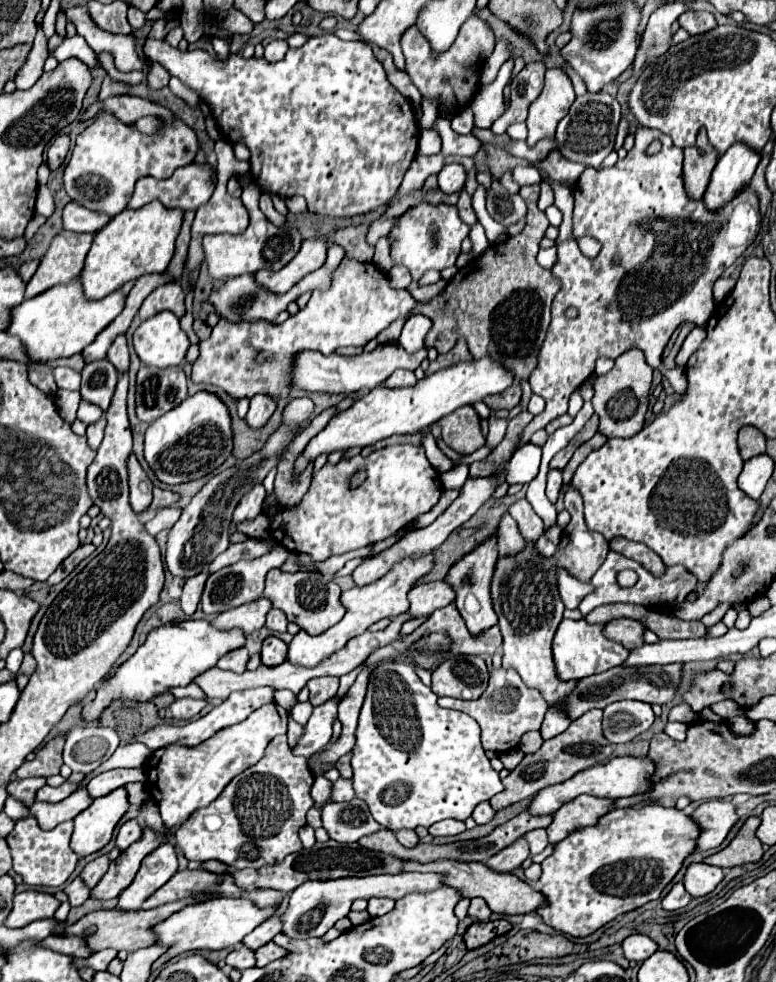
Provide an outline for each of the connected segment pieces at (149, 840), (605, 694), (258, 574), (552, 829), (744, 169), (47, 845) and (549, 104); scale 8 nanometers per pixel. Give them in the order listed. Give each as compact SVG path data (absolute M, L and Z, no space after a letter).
M145 828L143 838L139 842L135 842L133 846L129 846L125 852L121 852L121 856L117 860L111 862L103 880L91 890L91 898L95 898L95 900L117 898L121 894L121 890L125 890L133 882L141 860L149 852L153 852L159 844L161 844L161 838L153 830Z
M667 664L667 666L617 666L609 668L597 676L587 676L577 684L573 694L569 696L565 710L575 720L591 708L605 708L617 700L643 700L649 704L667 704L675 698L677 688L681 684L683 664Z
M275 546L271 552L267 552L265 556L259 556L255 560L239 560L233 566L227 566L223 570L217 570L209 576L205 590L203 590L203 598L201 598L201 606L205 614L221 614L227 612L231 608L237 608L241 604L249 604L253 600L259 600L263 596L263 582L265 582L265 574L271 568L279 568L283 566L283 562L289 558L289 550L285 546Z
M577 796L569 804L563 804L555 814L553 822L547 828L547 836L551 844L563 840L571 830L581 826L591 826L597 822L599 816L613 808L613 800L595 798L595 796Z
M733 144L717 162L703 202L709 210L723 208L733 200L745 186L749 186L755 168L759 164L759 152L747 148L745 144Z
M33 816L23 818L15 824L13 832L5 838L11 856L13 856L13 870L23 876L23 882L29 886L61 886L71 876L77 864L77 854L69 848L69 838L73 832L73 822L63 822L53 830L45 832L39 830L37 820Z
M549 68L545 76L547 78L543 92L529 106L529 116L527 116L529 146L535 146L541 140L553 140L561 116L569 112L575 100L573 84L563 68Z

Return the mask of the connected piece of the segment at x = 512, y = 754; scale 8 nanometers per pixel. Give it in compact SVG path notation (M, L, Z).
M509 750L509 752L505 752L505 754L501 754L499 758L501 758L501 762L503 762L503 766L507 768L507 770L513 770L521 760L523 760L523 752L521 750Z

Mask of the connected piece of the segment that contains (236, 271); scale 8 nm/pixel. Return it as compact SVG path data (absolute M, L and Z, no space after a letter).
M235 173L235 177L242 187L241 200L245 204L249 204L249 216L251 216L249 228L237 236L233 236L233 234L203 236L205 262L207 262L211 278L215 278L215 280L227 280L227 278L241 276L241 274L253 276L257 270L263 270L263 268L277 272L295 258L295 254L299 252L299 246L301 246L301 234L299 234L299 230L295 230L295 226L291 222L283 228L277 228L273 222L267 220L267 216L259 210L261 192L257 192L257 184L246 183L241 176L240 173Z

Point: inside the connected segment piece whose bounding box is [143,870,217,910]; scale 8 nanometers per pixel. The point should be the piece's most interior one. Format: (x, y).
(191, 882)

